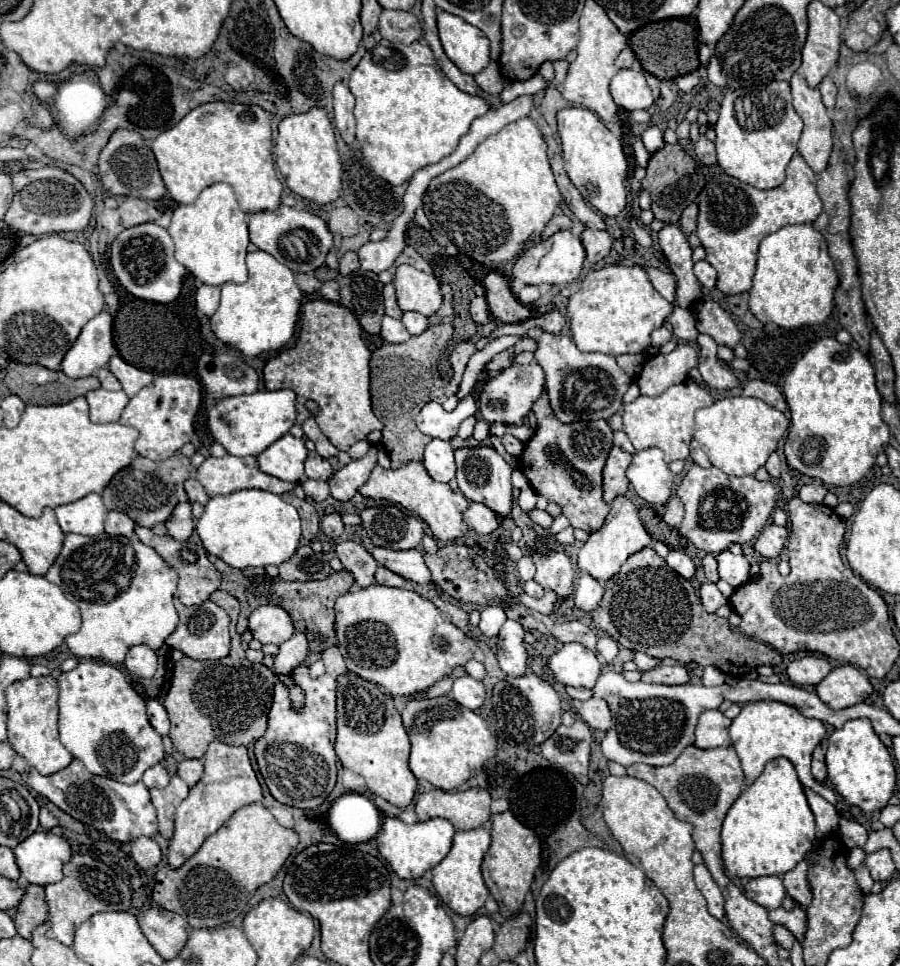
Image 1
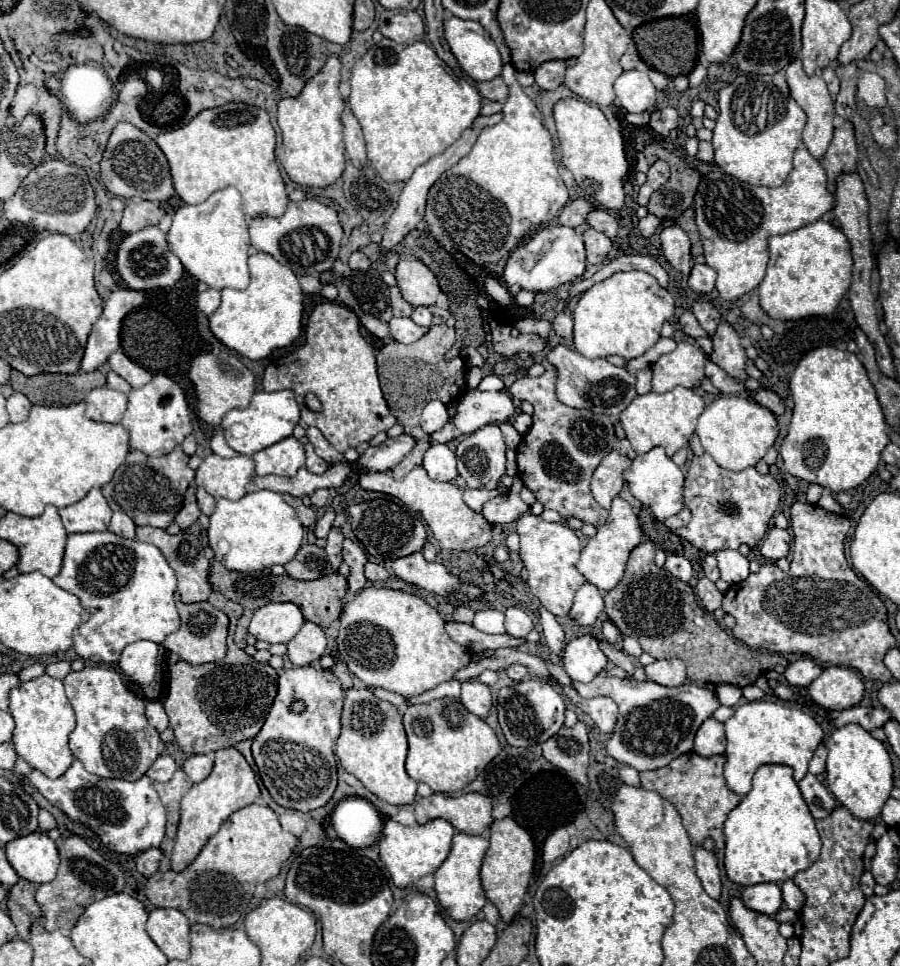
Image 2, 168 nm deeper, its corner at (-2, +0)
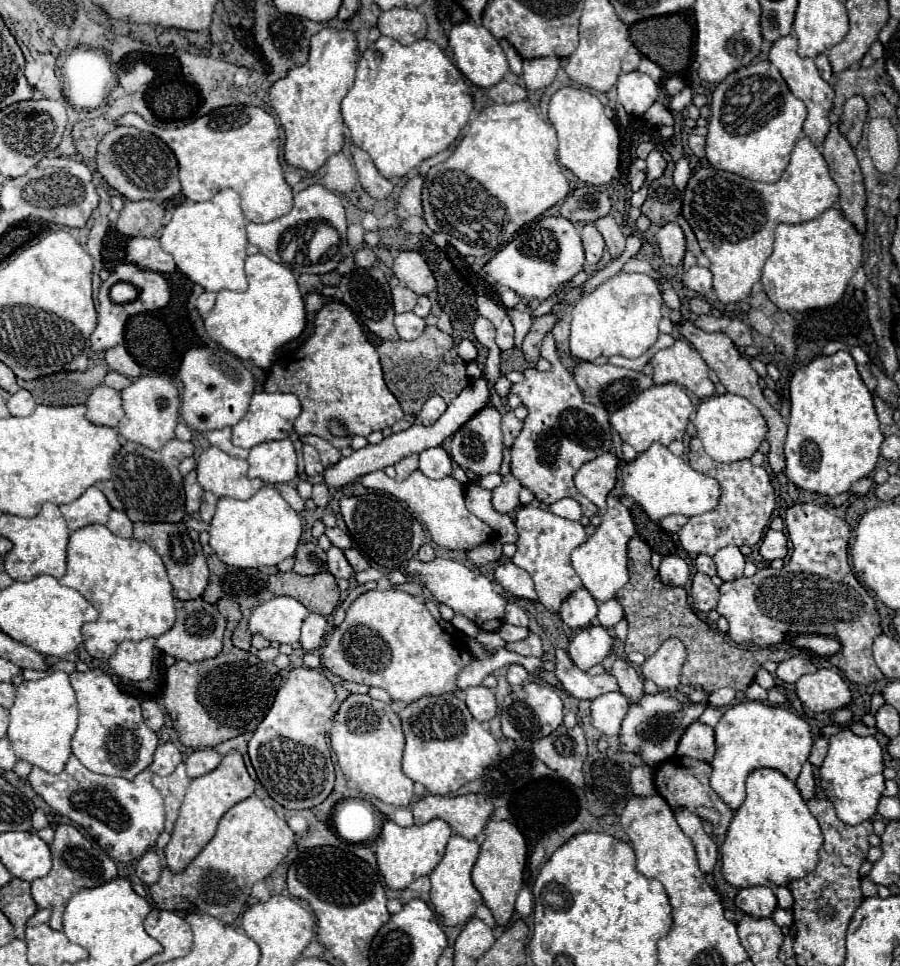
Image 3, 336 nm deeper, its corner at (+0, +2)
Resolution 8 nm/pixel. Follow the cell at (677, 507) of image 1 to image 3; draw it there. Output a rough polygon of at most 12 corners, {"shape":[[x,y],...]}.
{"shape":[[669,515],[661,521],[667,533],[677,533],[687,515]]}

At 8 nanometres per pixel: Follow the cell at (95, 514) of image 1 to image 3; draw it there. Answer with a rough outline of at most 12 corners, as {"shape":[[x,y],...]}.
{"shape":[[97,487],[63,505],[69,531],[107,523],[111,505]]}

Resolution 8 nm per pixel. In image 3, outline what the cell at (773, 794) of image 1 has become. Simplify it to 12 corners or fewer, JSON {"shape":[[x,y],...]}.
{"shape":[[777,769],[747,777],[721,845],[735,887],[813,871],[819,823]]}

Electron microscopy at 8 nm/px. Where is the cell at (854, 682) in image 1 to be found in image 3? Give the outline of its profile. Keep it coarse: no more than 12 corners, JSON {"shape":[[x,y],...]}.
{"shape":[[817,669],[795,683],[801,703],[815,713],[851,703],[847,681]]}

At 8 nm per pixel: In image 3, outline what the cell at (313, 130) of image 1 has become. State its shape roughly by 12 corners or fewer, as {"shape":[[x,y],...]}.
{"shape":[[325,27],[271,87],[285,161],[315,173],[343,149],[351,31]]}

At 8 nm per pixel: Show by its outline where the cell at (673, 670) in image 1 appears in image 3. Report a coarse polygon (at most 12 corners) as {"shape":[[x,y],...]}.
{"shape":[[665,641],[641,671],[659,689],[679,687],[685,647]]}

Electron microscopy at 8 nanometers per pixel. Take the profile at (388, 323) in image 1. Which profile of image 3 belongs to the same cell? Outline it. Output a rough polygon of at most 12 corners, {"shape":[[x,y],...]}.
{"shape":[[415,313],[395,315],[401,339],[413,341],[423,333],[425,321]]}

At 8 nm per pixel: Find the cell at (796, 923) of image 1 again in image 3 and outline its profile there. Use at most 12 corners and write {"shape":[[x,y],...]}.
{"shape":[[777,907],[771,919],[779,927],[793,925],[793,913]]}

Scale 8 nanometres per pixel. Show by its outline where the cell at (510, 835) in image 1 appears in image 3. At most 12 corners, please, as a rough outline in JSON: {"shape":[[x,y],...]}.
{"shape":[[491,819],[473,885],[507,925],[523,885],[527,843]]}

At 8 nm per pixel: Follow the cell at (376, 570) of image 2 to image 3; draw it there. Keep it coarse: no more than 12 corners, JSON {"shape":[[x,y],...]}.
{"shape":[[347,549],[349,565],[355,571],[367,571],[371,567],[359,551]]}

